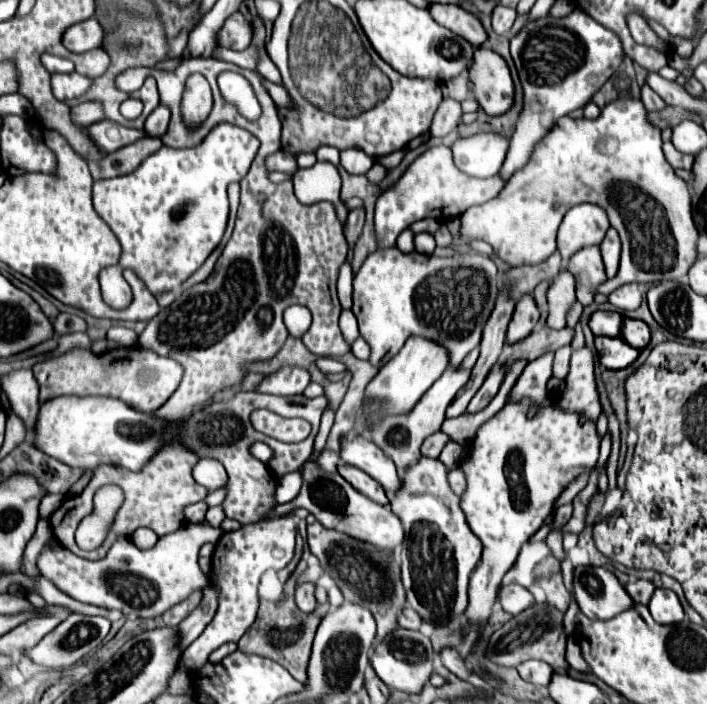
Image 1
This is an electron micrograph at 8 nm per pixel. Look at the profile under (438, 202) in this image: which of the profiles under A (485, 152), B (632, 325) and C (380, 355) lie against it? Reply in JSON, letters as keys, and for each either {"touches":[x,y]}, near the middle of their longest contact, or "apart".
{"A":{"touches":[466,172]},"B":"apart","C":{"touches":[387,247]}}

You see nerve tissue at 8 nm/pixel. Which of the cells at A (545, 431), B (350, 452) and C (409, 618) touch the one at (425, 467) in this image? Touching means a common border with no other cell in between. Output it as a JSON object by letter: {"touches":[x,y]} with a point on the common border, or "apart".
{"A":{"touches":[480,555]},"B":{"touches":[398,489]},"C":{"touches":[417,612]}}

